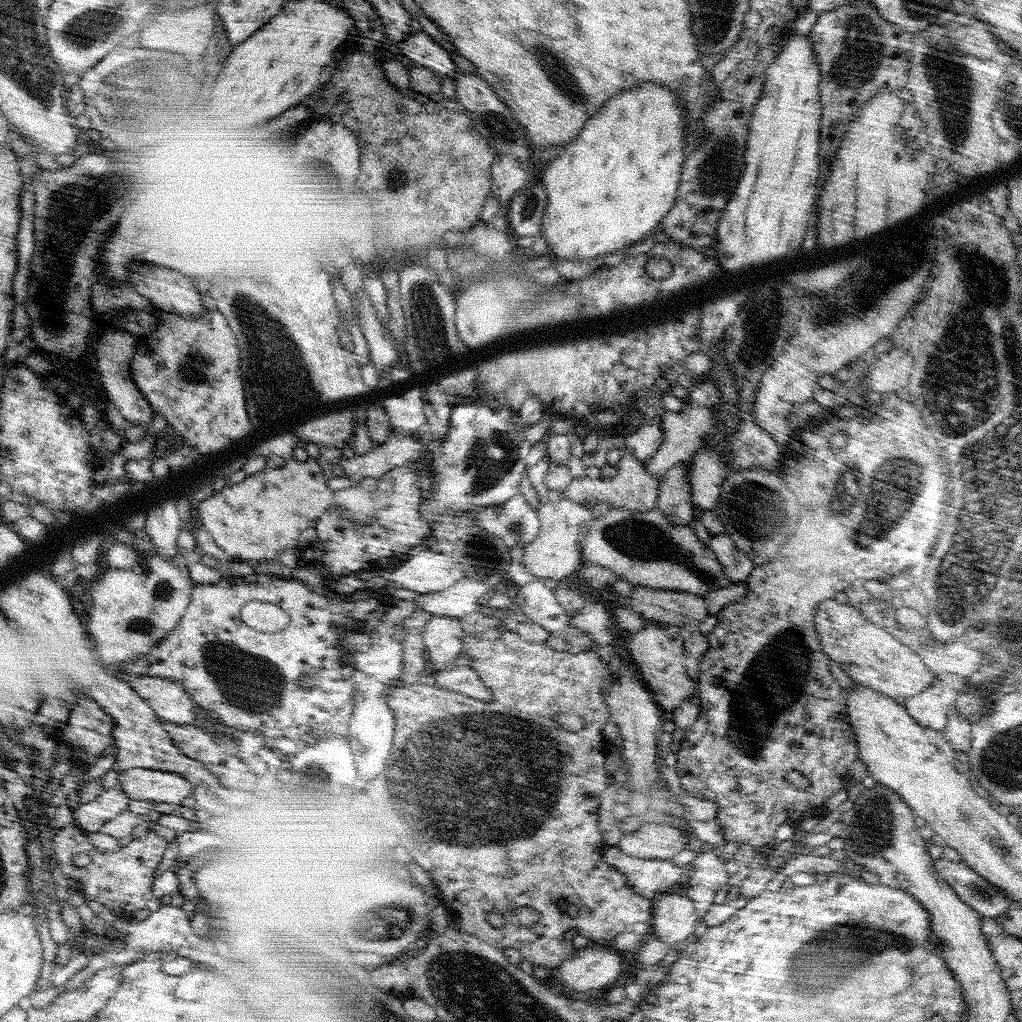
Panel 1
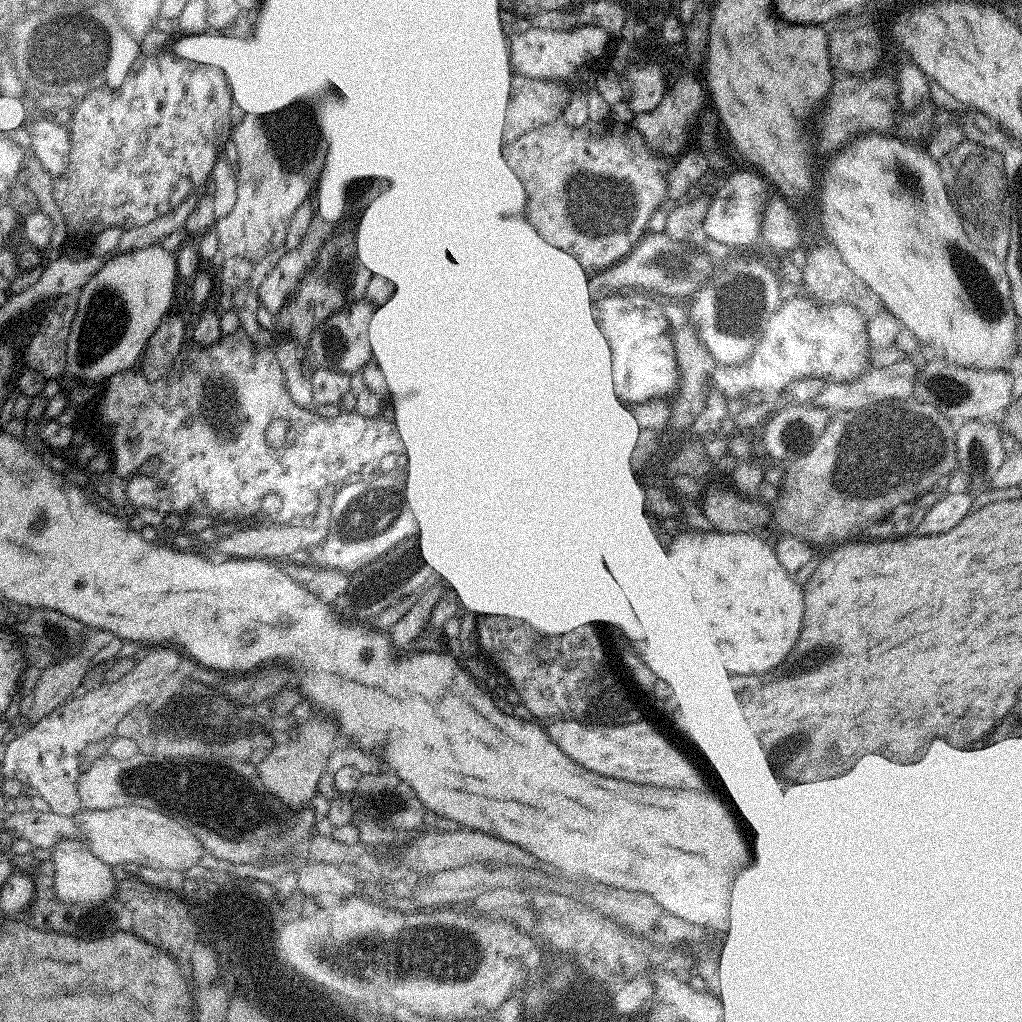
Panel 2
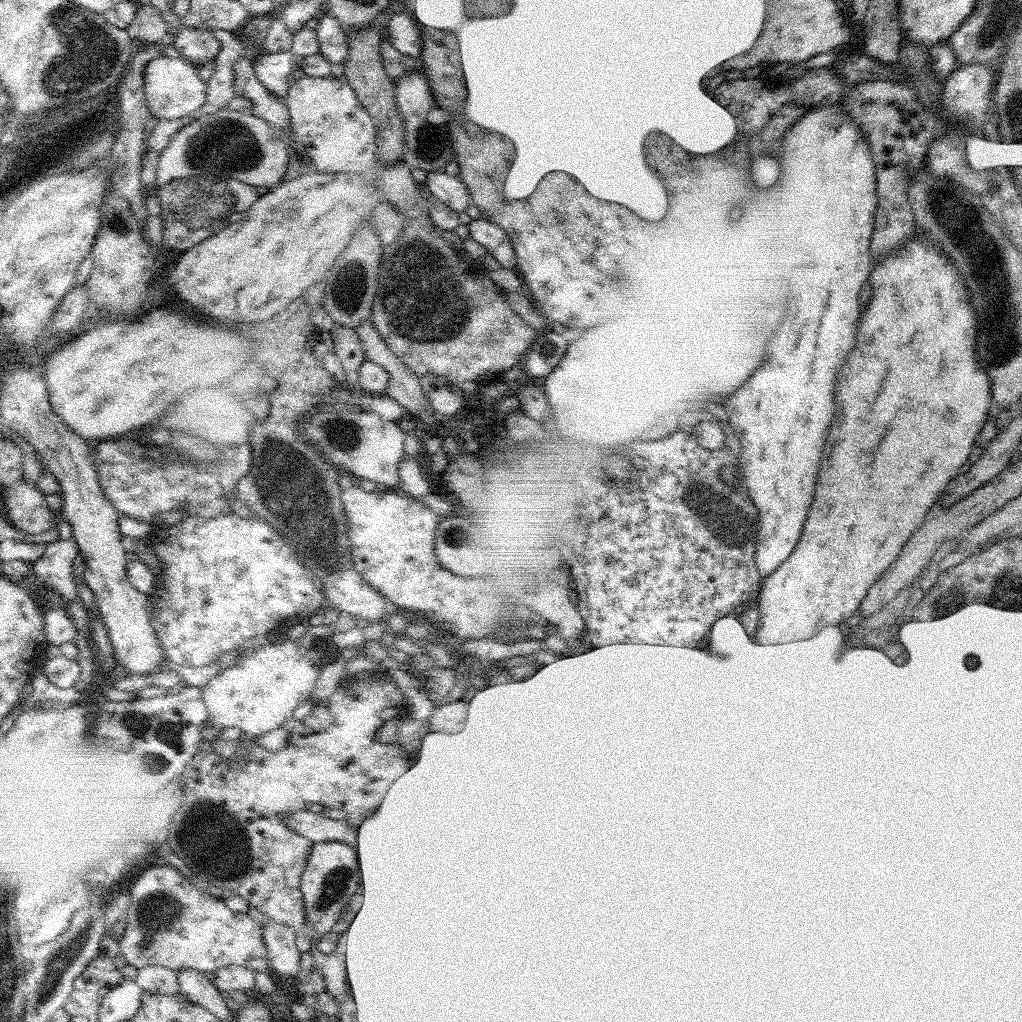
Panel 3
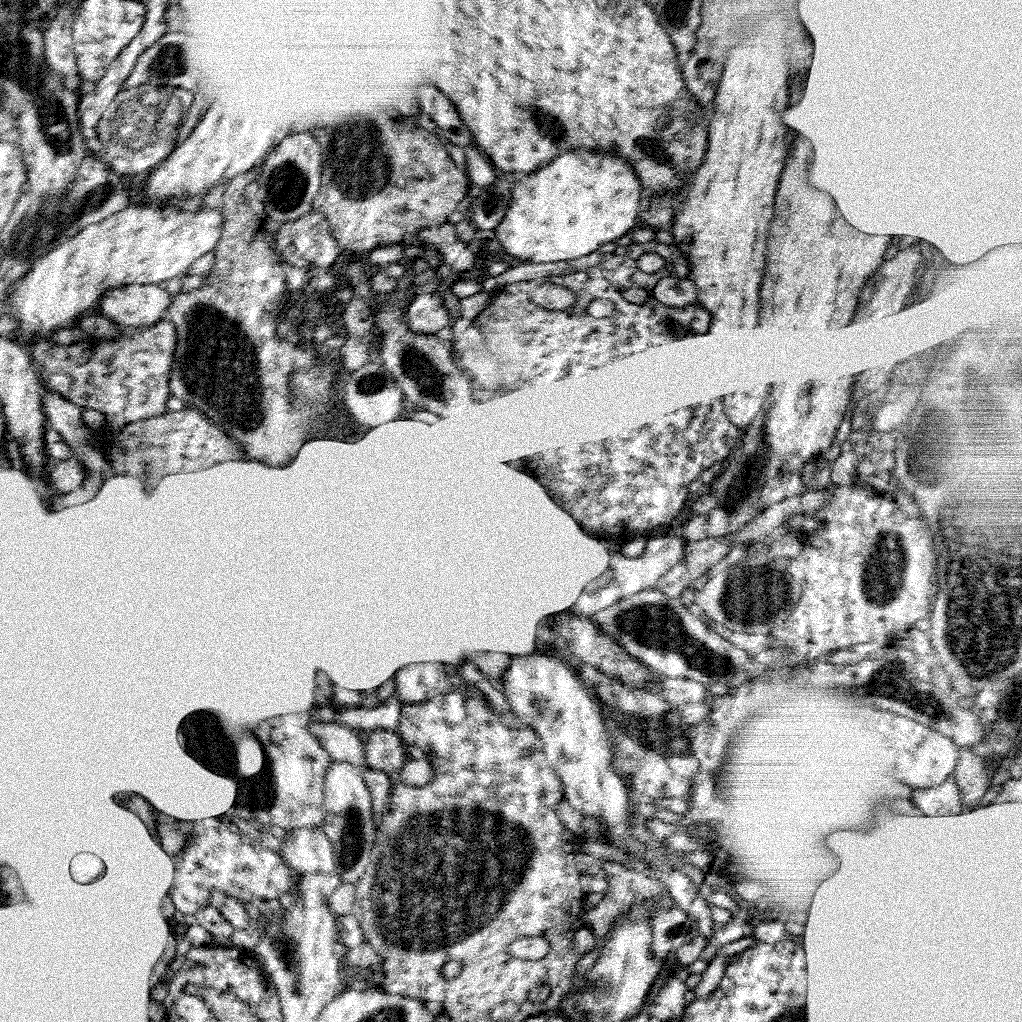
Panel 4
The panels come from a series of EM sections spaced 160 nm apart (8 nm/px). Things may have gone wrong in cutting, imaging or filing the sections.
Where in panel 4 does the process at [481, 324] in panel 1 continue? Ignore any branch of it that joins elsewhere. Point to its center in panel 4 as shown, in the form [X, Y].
[427, 316]

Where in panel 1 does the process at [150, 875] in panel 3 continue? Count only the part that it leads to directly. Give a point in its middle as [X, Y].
[161, 787]

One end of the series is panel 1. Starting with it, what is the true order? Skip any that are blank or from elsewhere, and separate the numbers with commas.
1, 4, 3, 2

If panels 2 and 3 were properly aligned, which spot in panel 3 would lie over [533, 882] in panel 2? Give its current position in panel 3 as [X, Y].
[908, 590]

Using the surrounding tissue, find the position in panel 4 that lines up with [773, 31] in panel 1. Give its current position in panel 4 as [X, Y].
[739, 56]

